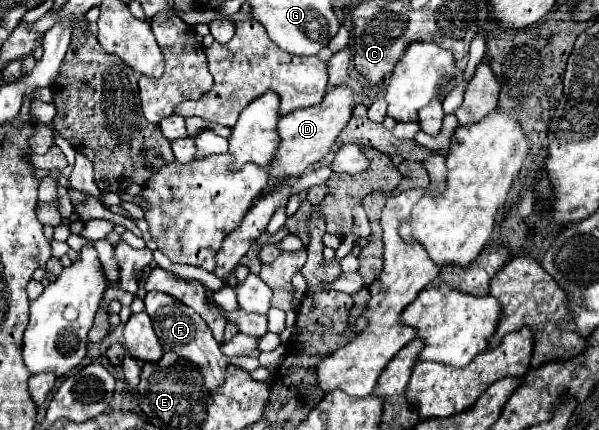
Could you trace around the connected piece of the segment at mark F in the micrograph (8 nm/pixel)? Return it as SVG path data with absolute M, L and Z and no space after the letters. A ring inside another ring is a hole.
M150 291L144 297L144 305L146 305L146 313L152 319L152 325L154 325L154 331L158 335L158 339L160 339L162 349L176 353L178 359L194 365L202 373L206 389L216 391L216 387L220 387L224 383L224 373L226 373L228 365L239 366L248 372L260 367L258 358L243 356L230 359L230 357L226 357L220 351L220 345L212 337L212 331L204 323L204 319L196 311L188 309L182 301L176 301L174 297L168 297L166 293L160 293L160 291Z

